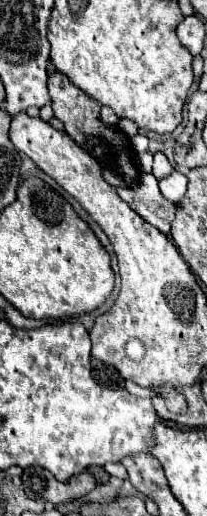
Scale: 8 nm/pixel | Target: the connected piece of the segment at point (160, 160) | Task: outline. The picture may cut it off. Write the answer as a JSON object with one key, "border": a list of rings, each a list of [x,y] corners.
{"border":[[[156,152],[156,154],[154,154],[154,168],[152,168],[152,174],[154,174],[158,180],[162,180],[162,178],[168,176],[172,170],[174,170],[174,168],[172,168],[170,160],[164,156],[164,152]]]}

